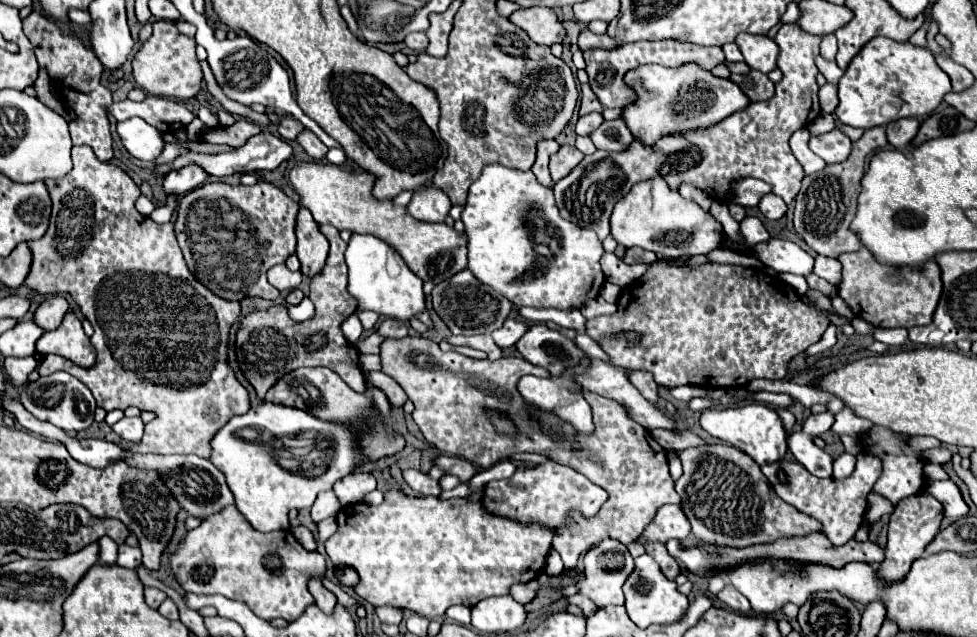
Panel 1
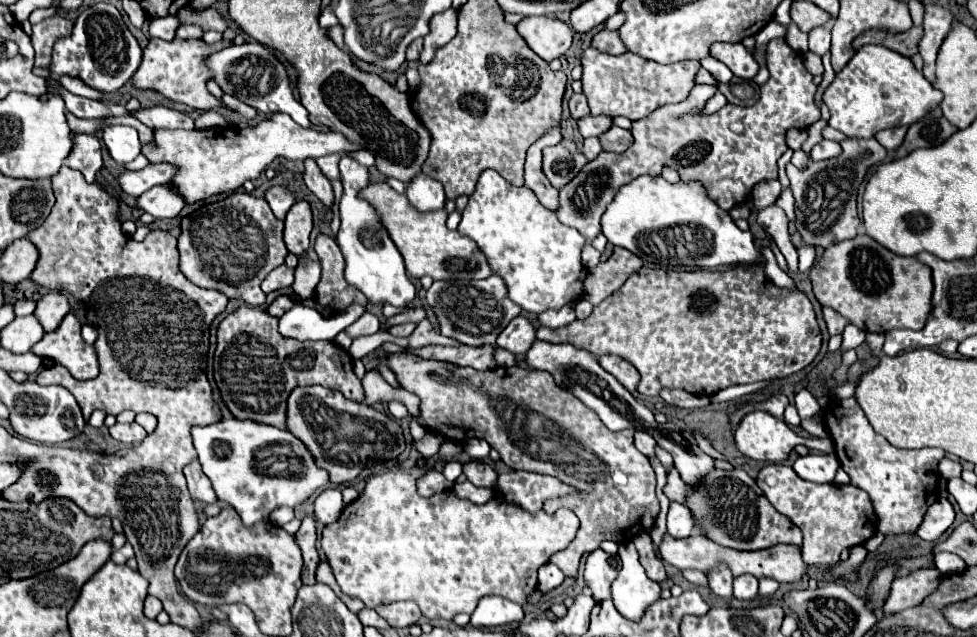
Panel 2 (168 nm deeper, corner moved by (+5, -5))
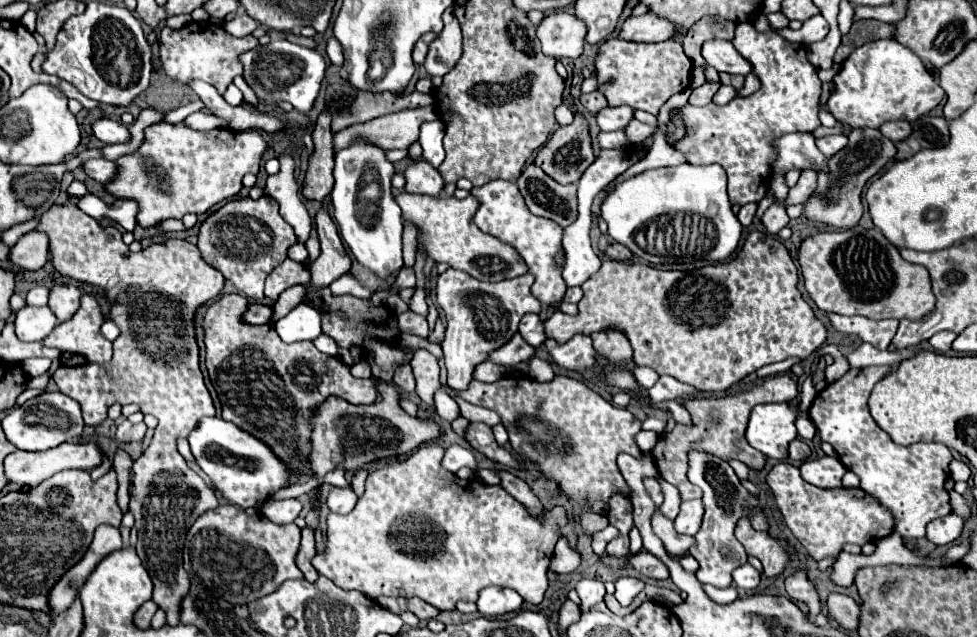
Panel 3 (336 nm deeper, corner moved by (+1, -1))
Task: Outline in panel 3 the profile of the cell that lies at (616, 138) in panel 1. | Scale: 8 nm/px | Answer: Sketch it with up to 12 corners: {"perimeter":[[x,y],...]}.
{"perimeter":[[632,119],[624,129],[630,143],[642,143],[652,125]]}

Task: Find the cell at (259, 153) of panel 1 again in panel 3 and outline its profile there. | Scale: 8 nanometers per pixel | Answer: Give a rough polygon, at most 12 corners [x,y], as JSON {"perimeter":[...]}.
{"perimeter":[[88,159],[82,167],[88,177],[110,183],[118,165],[106,159]]}

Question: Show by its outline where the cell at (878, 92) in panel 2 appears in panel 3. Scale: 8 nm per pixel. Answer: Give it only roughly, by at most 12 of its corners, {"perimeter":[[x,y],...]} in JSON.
{"perimeter":[[896,39],[850,53],[834,77],[836,121],[916,121],[944,97]]}

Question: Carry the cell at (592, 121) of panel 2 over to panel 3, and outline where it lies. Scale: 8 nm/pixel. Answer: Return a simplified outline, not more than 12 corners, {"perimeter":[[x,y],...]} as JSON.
{"perimeter":[[606,107],[596,113],[600,131],[624,129],[632,107]]}

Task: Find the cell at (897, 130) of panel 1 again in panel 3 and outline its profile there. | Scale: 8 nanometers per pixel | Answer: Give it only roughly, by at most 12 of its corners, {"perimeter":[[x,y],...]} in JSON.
{"perimeter":[[892,121],[880,127],[894,143],[906,139],[912,127],[908,121]]}

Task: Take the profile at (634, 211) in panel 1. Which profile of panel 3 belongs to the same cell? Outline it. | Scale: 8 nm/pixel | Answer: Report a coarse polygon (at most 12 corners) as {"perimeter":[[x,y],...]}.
{"perimeter":[[720,165],[648,169],[602,203],[652,265],[726,261],[742,225]]}

